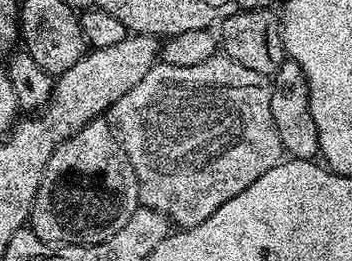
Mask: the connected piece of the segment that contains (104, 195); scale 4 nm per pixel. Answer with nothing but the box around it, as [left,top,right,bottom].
[29,119,140,245]

